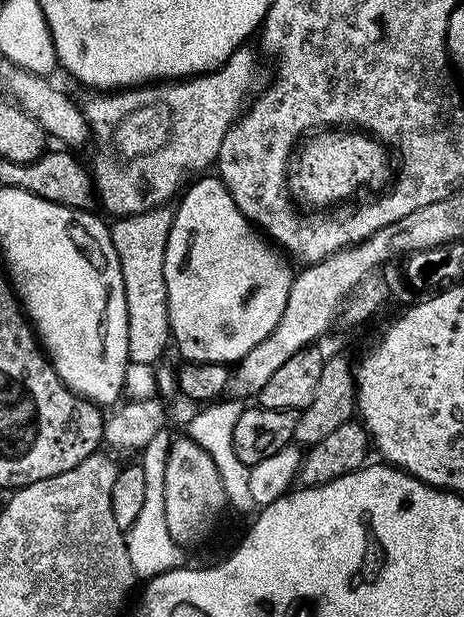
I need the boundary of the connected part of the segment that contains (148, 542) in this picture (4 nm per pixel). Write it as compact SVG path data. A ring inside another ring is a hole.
M153 450L141 452L140 462L144 469L144 478L147 489L144 493L144 509L140 509L140 517L136 517L133 527L126 535L126 548L134 566L135 576L153 577L183 566L183 548L173 539L165 521L165 454L153 455Z

